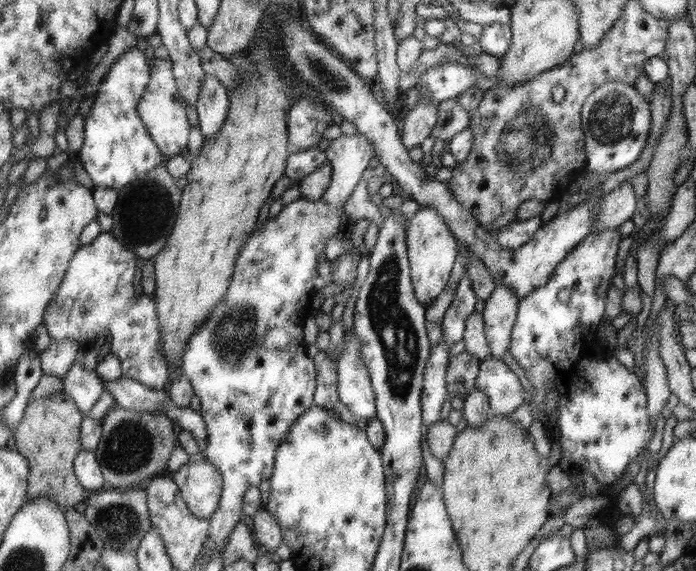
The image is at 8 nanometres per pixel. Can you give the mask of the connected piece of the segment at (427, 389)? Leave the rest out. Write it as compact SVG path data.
M441 339L438 346L434 346L429 362L426 363L426 372L424 373L424 395L421 400L421 405L424 409L425 423L428 424L428 426L440 421L442 406L450 400L446 380L446 371L450 358L451 348L446 344L446 340Z

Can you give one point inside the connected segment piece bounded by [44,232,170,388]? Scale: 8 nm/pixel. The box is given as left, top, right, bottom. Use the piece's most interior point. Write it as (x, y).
(97, 297)

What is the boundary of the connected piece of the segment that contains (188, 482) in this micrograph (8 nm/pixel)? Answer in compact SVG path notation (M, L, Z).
M197 457L172 472L185 503L198 517L211 518L222 492L221 474L205 459Z

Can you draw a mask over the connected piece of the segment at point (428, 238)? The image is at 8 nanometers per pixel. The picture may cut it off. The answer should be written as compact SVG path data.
M421 206L412 218L407 220L410 228L410 264L414 264L414 283L418 301L425 307L436 303L437 298L445 291L449 277L456 266L458 248L460 244L453 235L452 229L437 209Z

